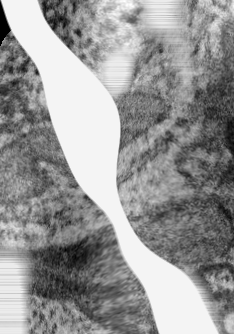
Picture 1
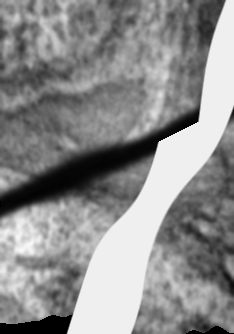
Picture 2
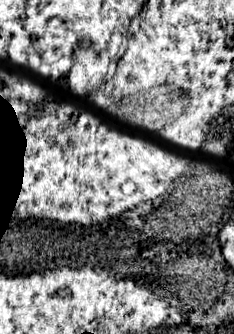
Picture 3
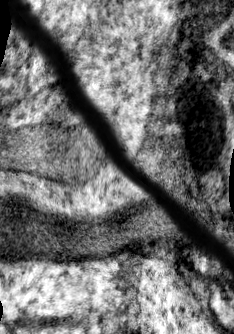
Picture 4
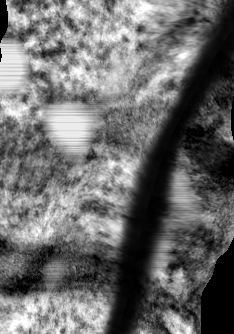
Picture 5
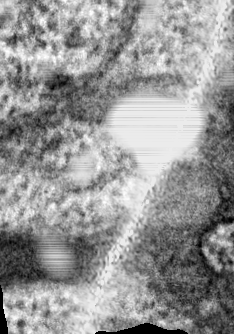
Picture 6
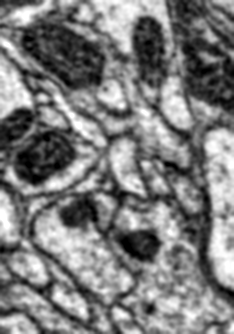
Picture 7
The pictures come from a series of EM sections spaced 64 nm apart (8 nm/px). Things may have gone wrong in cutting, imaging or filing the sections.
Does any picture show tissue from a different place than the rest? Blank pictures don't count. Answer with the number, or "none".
7

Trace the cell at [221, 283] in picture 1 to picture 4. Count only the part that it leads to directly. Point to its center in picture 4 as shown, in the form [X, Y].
[196, 259]

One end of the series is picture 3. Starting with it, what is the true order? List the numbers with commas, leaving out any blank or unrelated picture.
3, 6, 5, 1, 2, 4

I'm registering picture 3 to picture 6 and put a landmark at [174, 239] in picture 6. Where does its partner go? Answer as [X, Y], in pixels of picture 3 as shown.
[191, 231]

